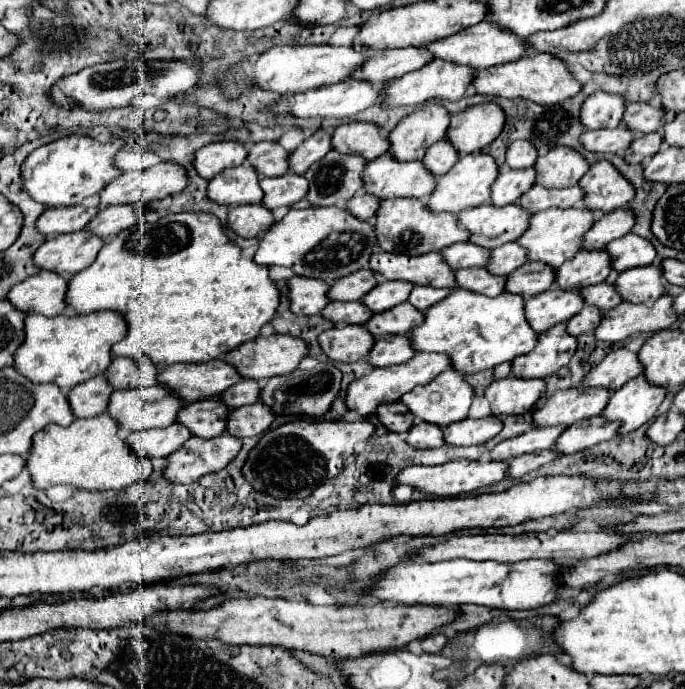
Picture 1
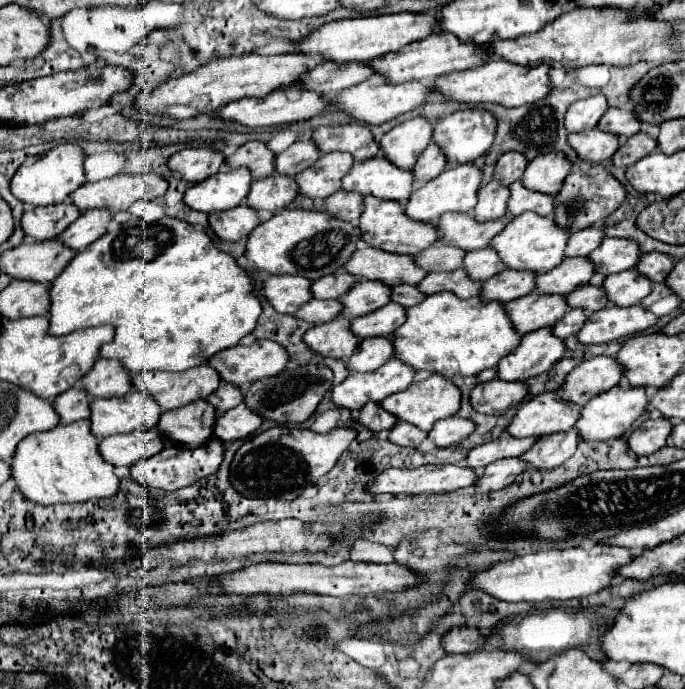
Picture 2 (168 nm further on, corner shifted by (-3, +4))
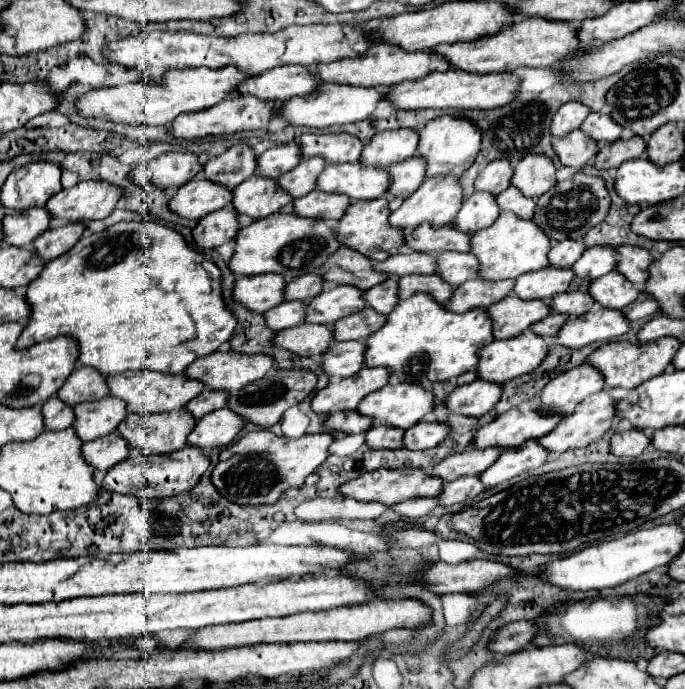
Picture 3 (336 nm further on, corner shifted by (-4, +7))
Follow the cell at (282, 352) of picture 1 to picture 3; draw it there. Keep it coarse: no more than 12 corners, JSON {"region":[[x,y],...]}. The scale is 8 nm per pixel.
{"region":[[214,351],[186,375],[232,393],[262,379],[276,361],[262,353]]}

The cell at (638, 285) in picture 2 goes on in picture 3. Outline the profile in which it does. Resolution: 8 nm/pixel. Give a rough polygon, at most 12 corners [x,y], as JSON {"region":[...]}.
{"region":[[620,271],[594,279],[588,293],[606,309],[624,309],[640,291]]}

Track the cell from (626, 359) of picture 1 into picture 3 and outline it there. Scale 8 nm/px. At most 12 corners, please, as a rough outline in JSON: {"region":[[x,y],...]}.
{"region":[[582,363],[554,377],[540,409],[572,413],[604,387],[604,375]]}

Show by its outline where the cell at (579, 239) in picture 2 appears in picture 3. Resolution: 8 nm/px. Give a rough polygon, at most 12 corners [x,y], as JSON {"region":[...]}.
{"region":[[576,239],[560,241],[550,251],[552,267],[572,267],[586,247]]}

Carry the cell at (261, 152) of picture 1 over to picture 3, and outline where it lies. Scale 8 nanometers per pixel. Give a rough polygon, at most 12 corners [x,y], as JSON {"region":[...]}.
{"region":[[246,143],[208,159],[210,181],[234,189],[256,173],[258,155]]}

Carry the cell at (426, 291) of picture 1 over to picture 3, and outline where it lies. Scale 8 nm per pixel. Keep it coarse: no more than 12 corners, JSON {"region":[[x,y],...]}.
{"region":[[398,277],[368,289],[368,307],[388,315],[398,305]]}

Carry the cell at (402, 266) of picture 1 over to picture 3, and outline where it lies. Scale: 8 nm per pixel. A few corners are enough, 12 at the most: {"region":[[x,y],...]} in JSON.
{"region":[[342,245],[320,271],[328,283],[370,289],[390,277]]}

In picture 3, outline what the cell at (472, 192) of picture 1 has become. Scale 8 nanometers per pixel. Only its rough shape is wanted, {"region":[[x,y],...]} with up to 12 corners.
{"region":[[454,175],[428,177],[390,225],[452,223],[464,203]]}

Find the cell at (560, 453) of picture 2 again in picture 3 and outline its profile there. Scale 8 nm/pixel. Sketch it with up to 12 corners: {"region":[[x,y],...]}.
{"region":[[530,439],[502,451],[482,473],[486,489],[548,463],[552,453]]}

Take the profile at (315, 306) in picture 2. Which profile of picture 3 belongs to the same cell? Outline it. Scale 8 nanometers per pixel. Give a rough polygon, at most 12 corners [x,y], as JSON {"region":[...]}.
{"region":[[284,301],[264,313],[274,329],[306,321],[306,301]]}

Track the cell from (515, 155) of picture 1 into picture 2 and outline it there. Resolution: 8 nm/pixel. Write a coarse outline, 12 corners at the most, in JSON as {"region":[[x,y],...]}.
{"region":[[519,152],[501,154],[493,180],[503,186],[521,180],[527,158]]}

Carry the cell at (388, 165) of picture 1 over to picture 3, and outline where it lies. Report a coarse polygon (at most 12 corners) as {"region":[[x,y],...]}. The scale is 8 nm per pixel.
{"region":[[330,163],[318,179],[326,193],[376,199],[390,175],[380,167]]}

